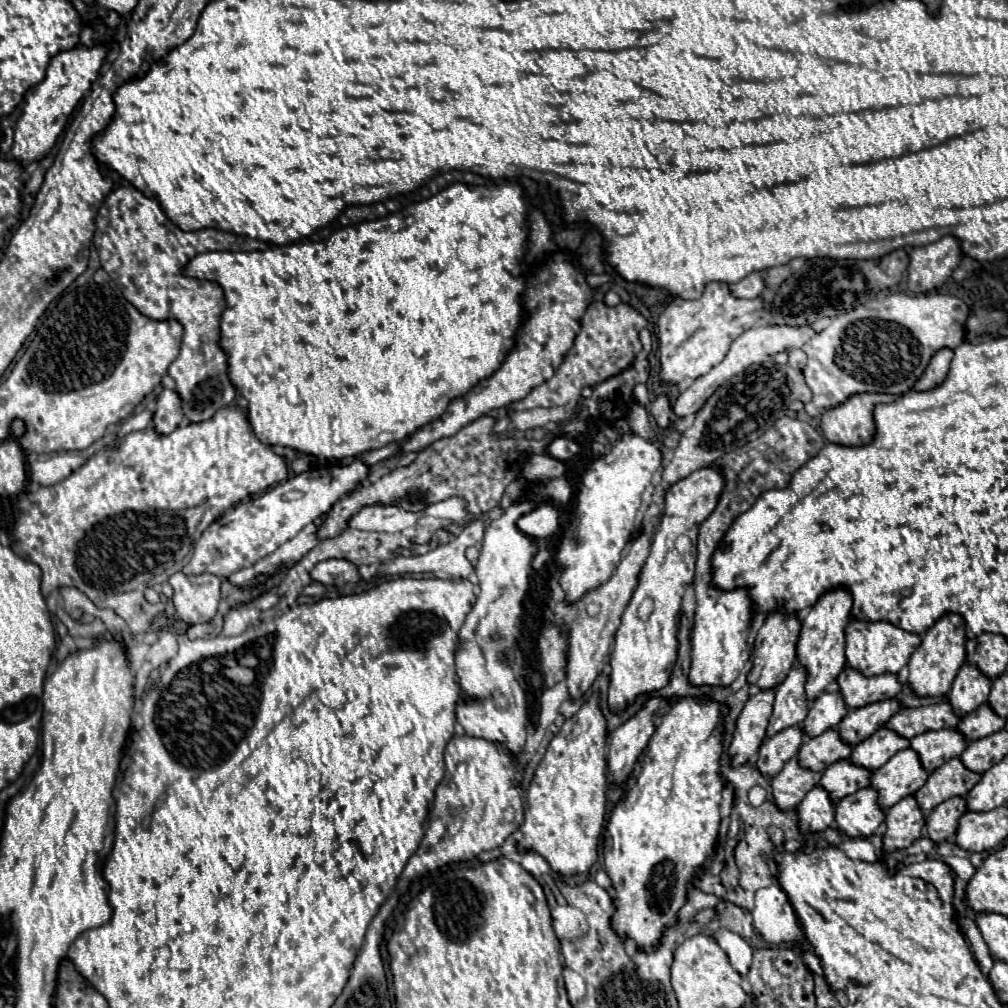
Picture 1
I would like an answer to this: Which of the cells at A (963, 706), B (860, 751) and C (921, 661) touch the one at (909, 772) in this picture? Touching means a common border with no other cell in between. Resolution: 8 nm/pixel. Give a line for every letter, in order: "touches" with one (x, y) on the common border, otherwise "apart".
A: apart
B: touches (889, 758)
C: apart

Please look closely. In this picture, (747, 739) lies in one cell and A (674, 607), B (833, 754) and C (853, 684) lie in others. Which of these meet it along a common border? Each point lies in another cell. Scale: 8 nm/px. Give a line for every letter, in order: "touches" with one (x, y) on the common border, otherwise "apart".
A: apart
B: apart
C: apart

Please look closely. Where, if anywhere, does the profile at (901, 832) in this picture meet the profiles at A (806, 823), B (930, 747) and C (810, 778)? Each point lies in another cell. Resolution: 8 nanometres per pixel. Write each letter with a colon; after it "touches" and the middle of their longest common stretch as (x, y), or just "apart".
A: apart
B: apart
C: apart

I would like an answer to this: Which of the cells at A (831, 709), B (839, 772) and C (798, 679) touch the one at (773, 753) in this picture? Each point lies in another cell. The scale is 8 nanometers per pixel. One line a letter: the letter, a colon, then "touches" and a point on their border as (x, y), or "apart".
A: touches (802, 731)
B: apart
C: touches (782, 730)

